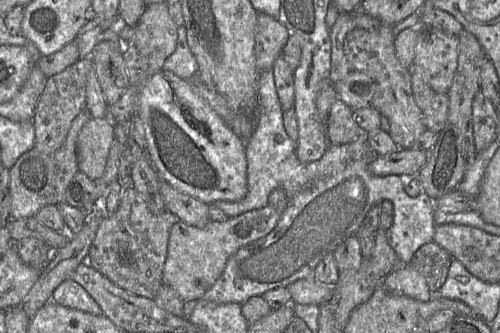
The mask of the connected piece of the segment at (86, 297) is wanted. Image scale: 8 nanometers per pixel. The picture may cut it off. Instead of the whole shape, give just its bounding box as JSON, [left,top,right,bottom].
[52,279,103,315]

